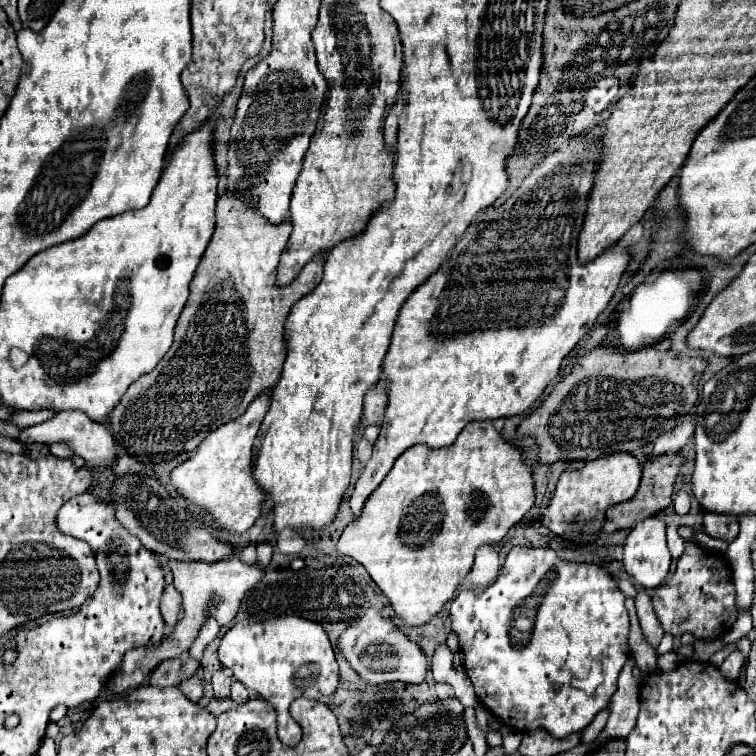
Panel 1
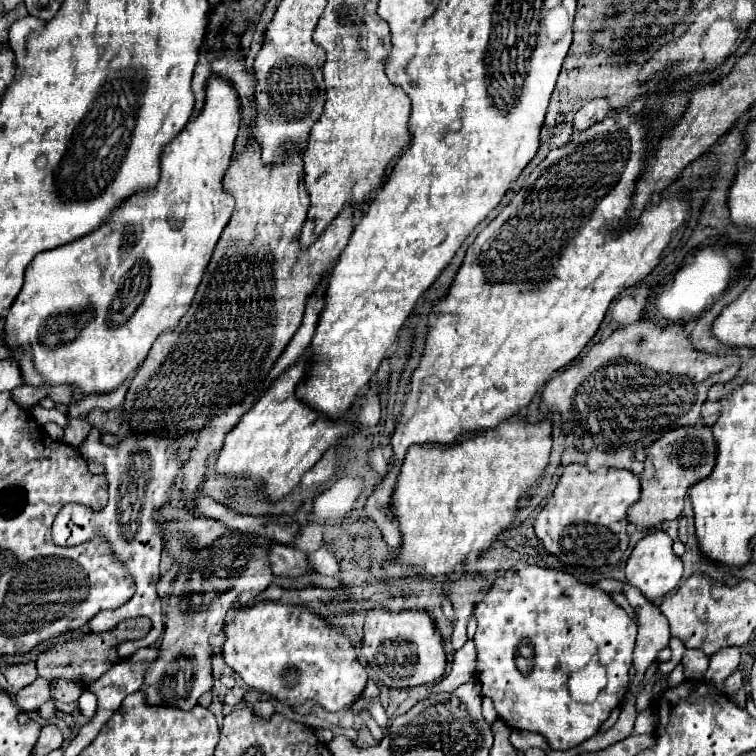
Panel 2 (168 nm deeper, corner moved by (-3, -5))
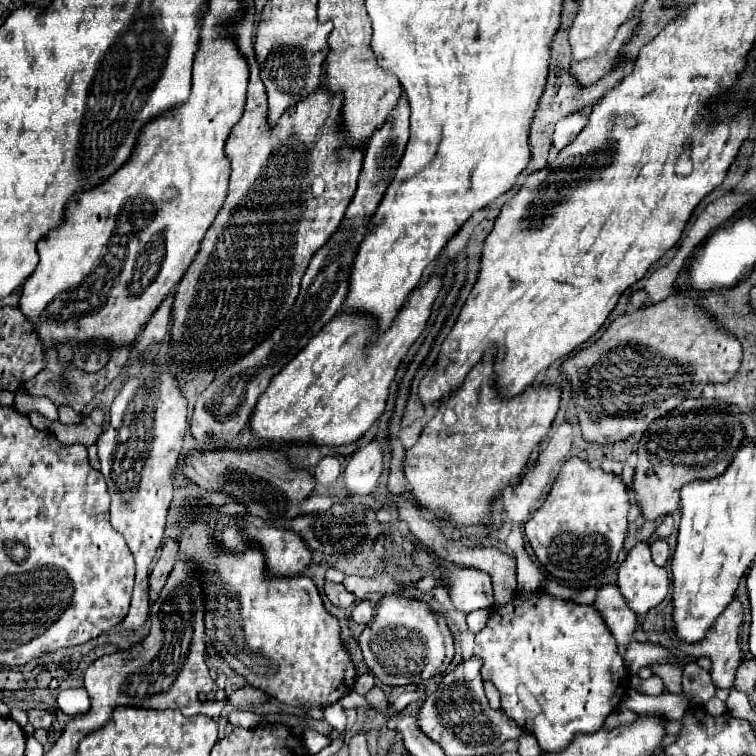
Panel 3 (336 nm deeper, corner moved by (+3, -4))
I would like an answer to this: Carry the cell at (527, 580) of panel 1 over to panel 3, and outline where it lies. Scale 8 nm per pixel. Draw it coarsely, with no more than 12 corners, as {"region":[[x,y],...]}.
{"region":[[540,591],[476,635],[502,711],[562,751],[630,675],[592,605]]}

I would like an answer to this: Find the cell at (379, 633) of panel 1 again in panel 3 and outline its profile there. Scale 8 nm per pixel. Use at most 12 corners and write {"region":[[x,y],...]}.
{"region":[[398,593],[376,603],[358,643],[390,687],[444,673],[446,619]]}

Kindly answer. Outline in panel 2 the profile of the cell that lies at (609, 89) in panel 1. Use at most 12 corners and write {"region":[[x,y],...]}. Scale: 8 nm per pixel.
{"region":[[610,100],[586,102],[574,116],[574,130],[582,132],[604,120]]}

